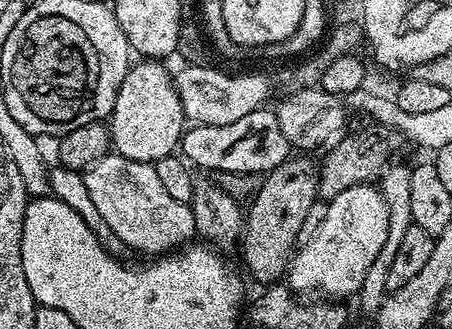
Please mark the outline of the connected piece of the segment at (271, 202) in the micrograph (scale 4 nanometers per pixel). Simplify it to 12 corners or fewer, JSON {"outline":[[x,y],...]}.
{"outline":[[306,154],[263,175],[246,208],[243,263],[259,285],[286,276],[318,199]]}

